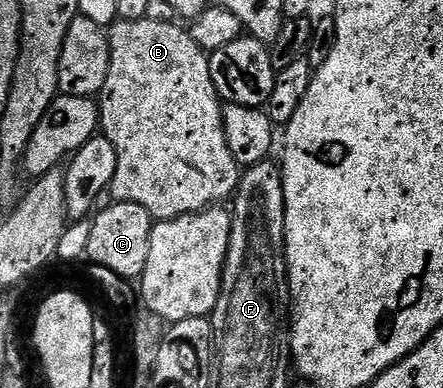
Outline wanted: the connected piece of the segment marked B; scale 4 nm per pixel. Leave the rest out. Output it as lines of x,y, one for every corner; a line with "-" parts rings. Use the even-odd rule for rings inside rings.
147,18
134,19
132,21
117,21
108,28
109,36
109,68
107,69
107,81
103,98
99,103
99,119
103,124
103,131
108,138
112,139
113,146
117,148
117,171
113,175
111,184
112,198
118,203
138,203
143,205
143,209
148,211
150,216
158,220
176,219
179,215
196,213
208,208
213,199
213,190
217,187
217,179
209,175
209,163
205,159
226,158
227,148
225,145
225,125
223,122
223,107
219,102
219,96
214,90
213,78
209,76
208,70
202,64
206,62
206,52
198,47
197,43
188,34
185,35
176,25
168,22
149,20

